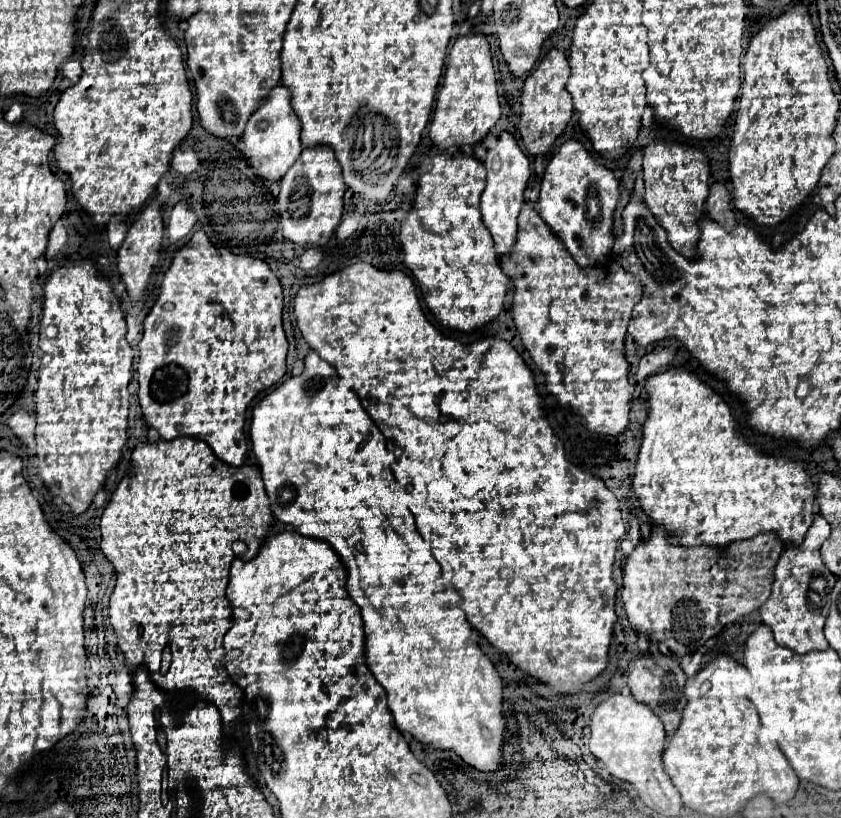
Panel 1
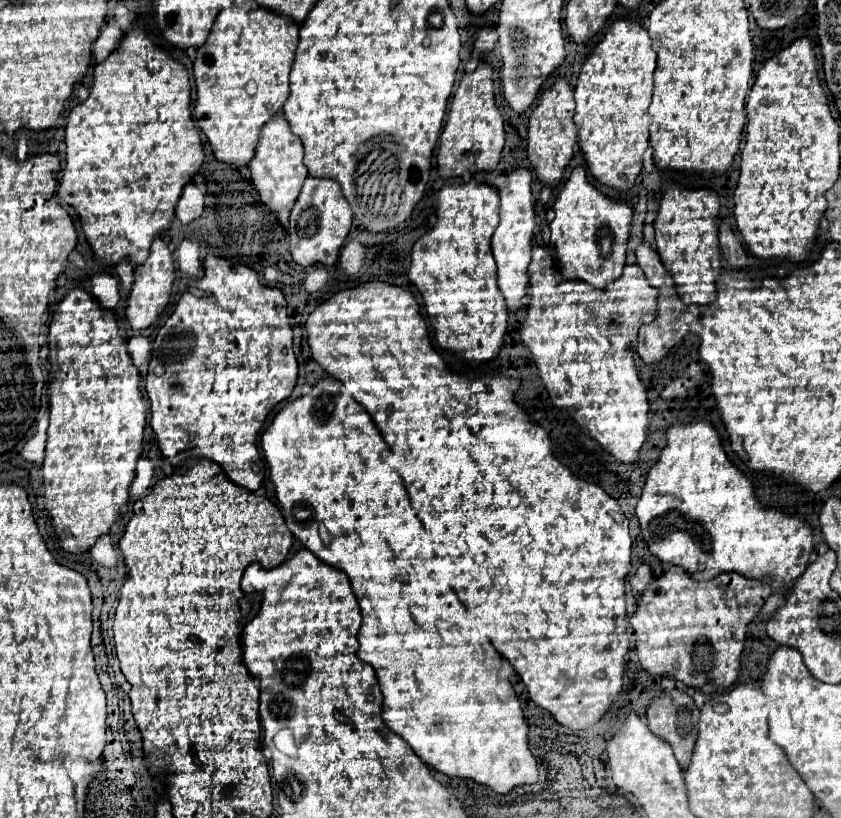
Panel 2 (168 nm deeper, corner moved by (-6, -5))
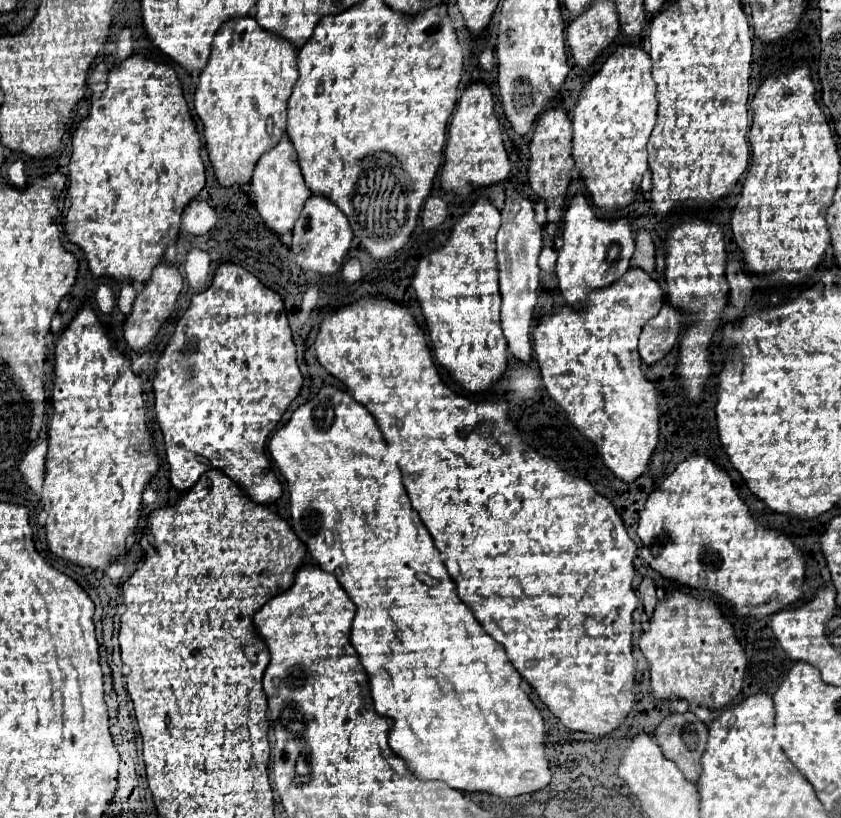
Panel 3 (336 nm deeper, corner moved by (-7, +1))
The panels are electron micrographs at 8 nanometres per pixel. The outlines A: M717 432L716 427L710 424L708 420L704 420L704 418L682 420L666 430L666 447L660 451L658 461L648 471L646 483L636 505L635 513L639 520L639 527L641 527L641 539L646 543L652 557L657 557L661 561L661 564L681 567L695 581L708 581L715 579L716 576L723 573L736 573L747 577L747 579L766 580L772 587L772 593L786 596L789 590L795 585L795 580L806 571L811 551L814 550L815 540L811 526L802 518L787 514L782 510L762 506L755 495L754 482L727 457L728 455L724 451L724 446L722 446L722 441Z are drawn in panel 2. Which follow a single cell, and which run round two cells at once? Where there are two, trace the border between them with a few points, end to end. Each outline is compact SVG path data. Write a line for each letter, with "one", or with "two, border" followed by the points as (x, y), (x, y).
A: one

